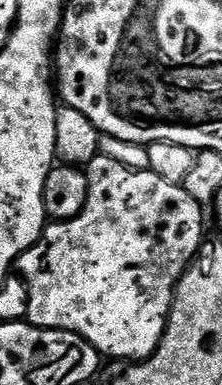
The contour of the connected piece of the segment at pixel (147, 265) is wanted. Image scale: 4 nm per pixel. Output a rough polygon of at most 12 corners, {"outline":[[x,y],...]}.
{"outline":[[100,155],[17,273],[30,324],[144,361],[205,243],[187,187]]}

